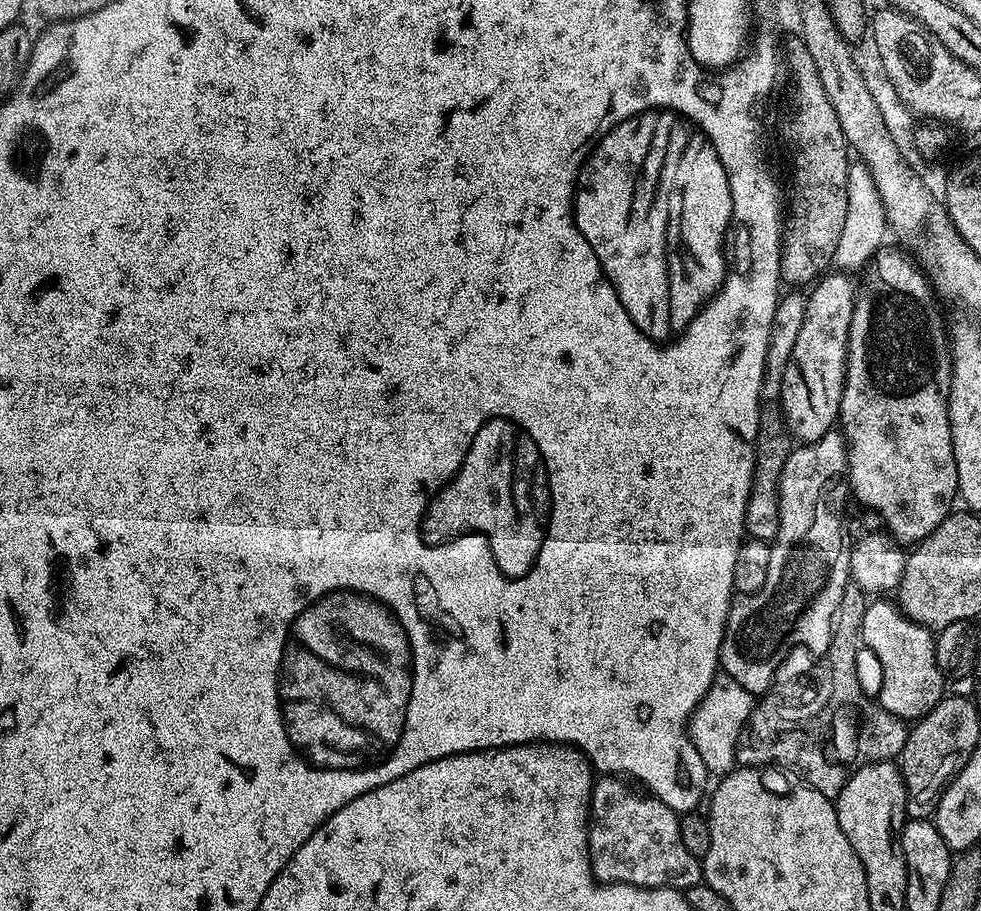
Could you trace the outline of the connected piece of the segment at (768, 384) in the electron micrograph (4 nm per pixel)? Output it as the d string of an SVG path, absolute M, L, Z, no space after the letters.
M792 290L789 294L781 295L776 302L774 322L770 326L770 338L766 350L766 364L764 366L764 381L760 398L764 405L760 414L760 425L754 434L754 470L752 471L752 485L746 502L744 515L744 531L751 539L771 542L778 534L778 518L780 517L780 475L782 466L786 466L786 458L792 453L794 447L793 437L788 431L783 415L776 403L780 399L782 382L786 374L786 366L792 357L794 342L798 342L798 333L802 330L804 317L803 295Z

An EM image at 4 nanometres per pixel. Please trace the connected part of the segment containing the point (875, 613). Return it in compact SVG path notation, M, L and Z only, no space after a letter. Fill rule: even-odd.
M876 598L867 605L862 623L863 647L869 648L876 655L877 662L880 663L880 696L878 695L880 707L896 717L897 721L915 722L921 720L930 710L934 710L936 703L944 699L946 676L936 660L936 641L933 633L905 618L895 603L887 604L886 601L888 600L884 598Z

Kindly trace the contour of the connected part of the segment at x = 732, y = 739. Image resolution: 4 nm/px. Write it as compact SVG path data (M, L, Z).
M718 674L712 679L710 690L706 690L702 702L698 702L698 706L692 711L692 717L688 719L687 734L694 750L698 750L702 762L713 777L726 776L732 771L736 764L736 743L740 741L744 724L750 718L753 707L754 697L750 693L734 678Z

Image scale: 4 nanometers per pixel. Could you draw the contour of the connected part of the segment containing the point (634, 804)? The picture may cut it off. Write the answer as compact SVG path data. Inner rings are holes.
M604 774L592 785L588 847L593 876L639 888L683 890L701 883L701 861L682 846L680 816L661 800L631 792L623 782L619 775Z

